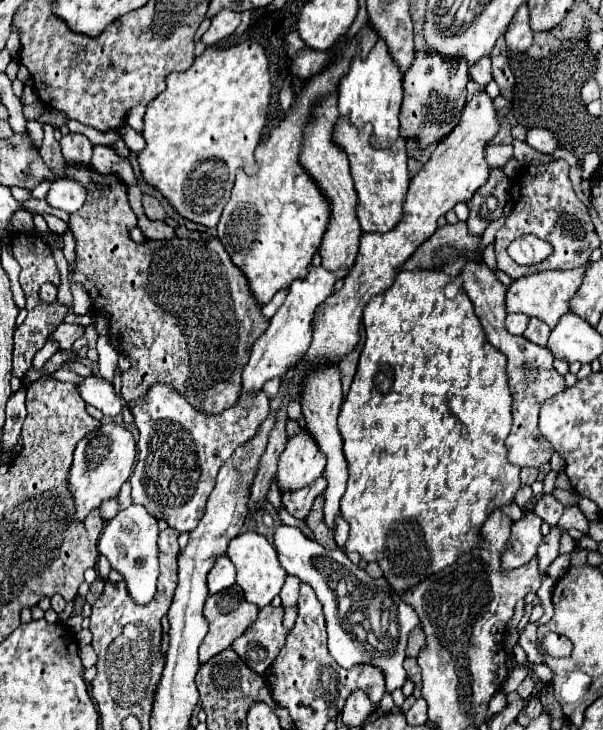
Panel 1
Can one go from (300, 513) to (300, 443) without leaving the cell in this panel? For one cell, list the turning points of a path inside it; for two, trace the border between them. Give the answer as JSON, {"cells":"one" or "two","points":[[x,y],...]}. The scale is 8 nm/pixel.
{"cells":"two","points":[[282,493],[287,490],[295,491],[299,488],[304,488],[306,485],[314,482],[319,476],[324,475]]}

